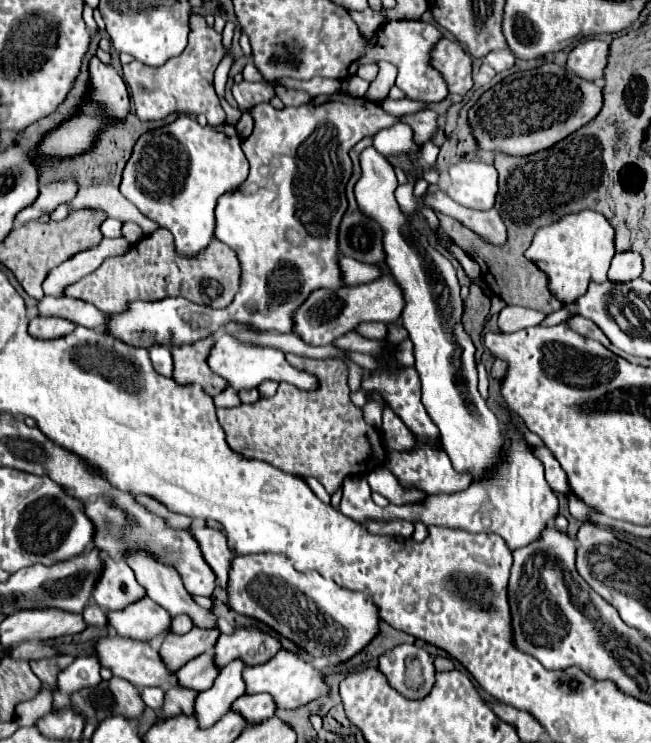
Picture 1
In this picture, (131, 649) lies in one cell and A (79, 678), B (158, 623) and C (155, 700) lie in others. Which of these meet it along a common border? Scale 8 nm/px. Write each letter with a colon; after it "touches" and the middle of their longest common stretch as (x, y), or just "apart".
A: touches (99, 660)
B: touches (132, 638)
C: touches (153, 686)

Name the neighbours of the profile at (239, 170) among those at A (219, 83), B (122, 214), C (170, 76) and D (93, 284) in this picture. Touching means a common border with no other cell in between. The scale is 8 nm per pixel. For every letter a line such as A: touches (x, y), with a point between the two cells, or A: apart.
A: apart
B: touches (138, 208)
C: touches (216, 125)
D: touches (178, 252)

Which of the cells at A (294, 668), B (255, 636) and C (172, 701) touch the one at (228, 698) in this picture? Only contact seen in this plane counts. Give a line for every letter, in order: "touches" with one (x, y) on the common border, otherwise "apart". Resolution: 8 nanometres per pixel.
A: touches (244, 679)
B: touches (234, 659)
C: touches (194, 702)

